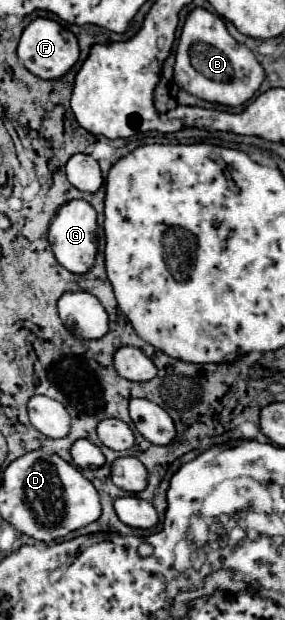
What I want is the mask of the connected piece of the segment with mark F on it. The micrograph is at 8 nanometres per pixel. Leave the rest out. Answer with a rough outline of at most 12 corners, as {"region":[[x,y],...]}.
{"region":[[51,19],[31,21],[21,63],[59,79],[79,61],[77,37]]}

